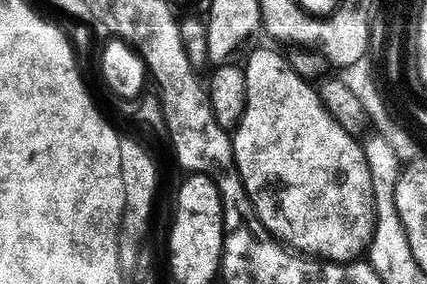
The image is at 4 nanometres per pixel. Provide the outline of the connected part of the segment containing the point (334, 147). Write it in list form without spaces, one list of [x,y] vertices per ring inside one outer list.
[[[253,49],[243,59],[245,62],[242,62],[242,69],[246,76],[246,108],[242,112],[242,120],[236,125],[235,130],[231,131],[236,170],[240,173],[240,179],[246,188],[250,204],[254,204],[254,212],[258,216],[258,220],[262,220],[265,228],[277,240],[283,242],[289,250],[326,262],[355,262],[367,251],[376,227],[376,204],[372,195],[370,168],[366,164],[364,147],[358,141],[357,135],[348,134],[346,128],[342,128],[342,124],[338,124],[338,120],[334,120],[334,116],[330,116],[330,112],[326,112],[317,87],[313,83],[307,82],[305,78],[298,77],[290,69],[287,57],[283,53],[280,55],[275,54],[272,50],[255,50]]]

